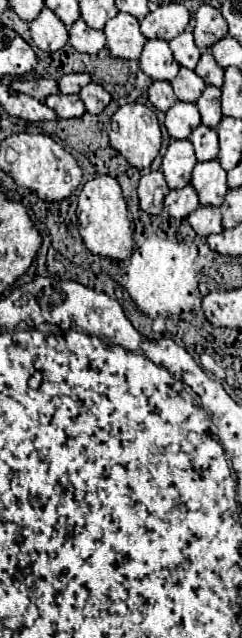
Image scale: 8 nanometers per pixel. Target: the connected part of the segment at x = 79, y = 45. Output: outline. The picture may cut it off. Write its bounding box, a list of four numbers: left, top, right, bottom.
[68,19,106,55]

